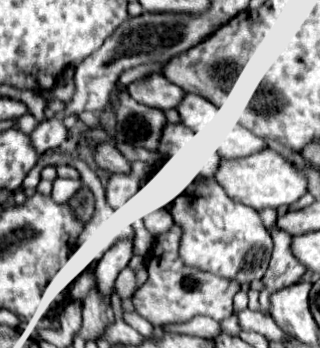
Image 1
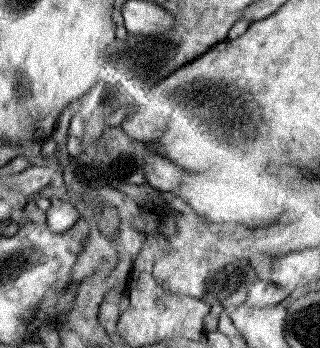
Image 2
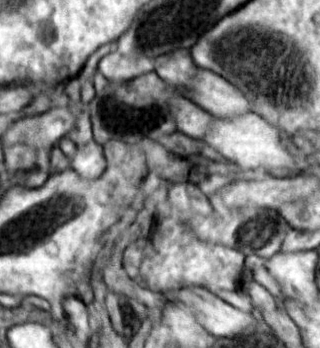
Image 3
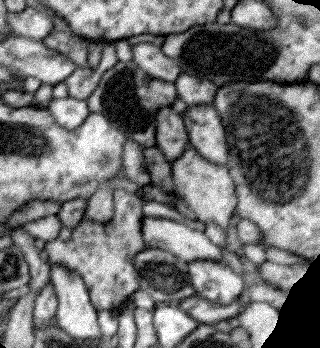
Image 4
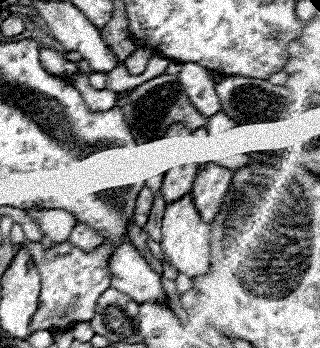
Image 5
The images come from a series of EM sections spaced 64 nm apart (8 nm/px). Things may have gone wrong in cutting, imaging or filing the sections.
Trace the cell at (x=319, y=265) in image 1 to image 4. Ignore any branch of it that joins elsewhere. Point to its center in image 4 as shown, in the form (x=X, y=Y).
(x=216, y=283)

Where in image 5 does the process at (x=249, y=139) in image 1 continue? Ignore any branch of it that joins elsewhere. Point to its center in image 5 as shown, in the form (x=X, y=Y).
(x=212, y=182)

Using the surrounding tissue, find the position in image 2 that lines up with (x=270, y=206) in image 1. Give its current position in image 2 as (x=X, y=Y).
(x=247, y=226)

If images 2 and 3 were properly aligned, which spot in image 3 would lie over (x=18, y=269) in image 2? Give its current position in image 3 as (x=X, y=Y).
(x=52, y=223)

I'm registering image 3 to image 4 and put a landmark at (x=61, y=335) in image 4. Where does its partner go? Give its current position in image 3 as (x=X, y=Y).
(x=212, y=340)

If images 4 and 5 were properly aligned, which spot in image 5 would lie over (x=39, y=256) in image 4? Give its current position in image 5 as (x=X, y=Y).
(x=11, y=240)

